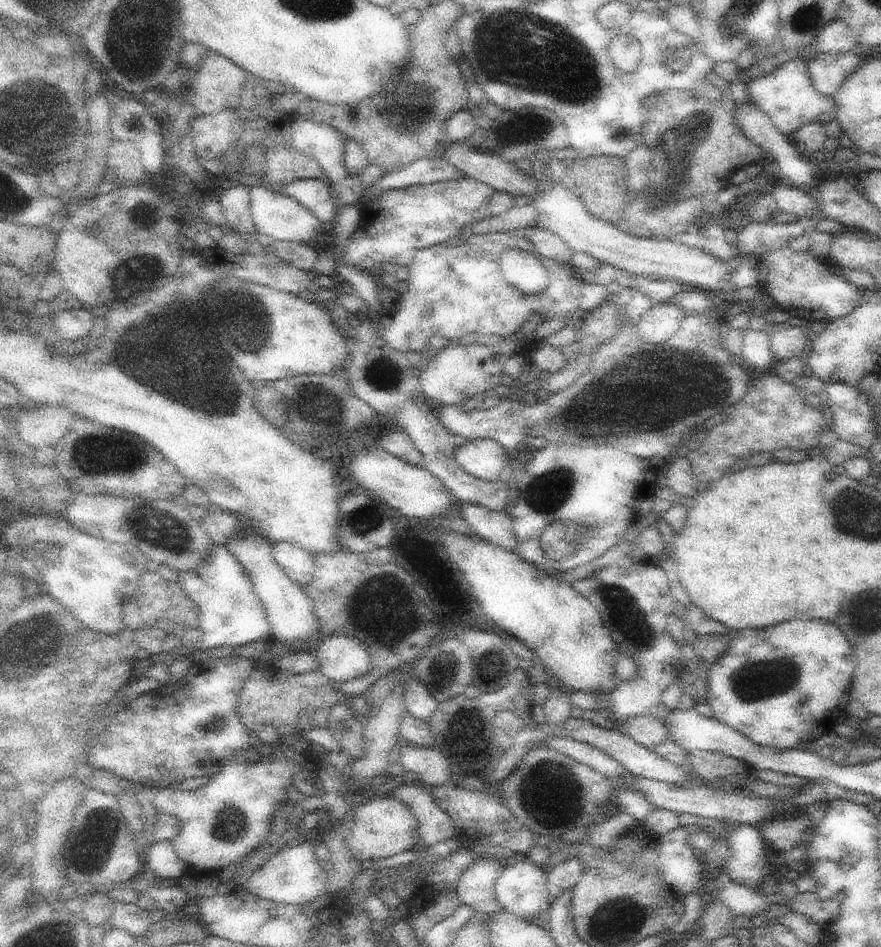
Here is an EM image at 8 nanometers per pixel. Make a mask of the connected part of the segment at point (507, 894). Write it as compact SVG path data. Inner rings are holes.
M527 857L505 862L504 867L495 886L501 906L523 919L549 912L552 904L548 890L549 873Z

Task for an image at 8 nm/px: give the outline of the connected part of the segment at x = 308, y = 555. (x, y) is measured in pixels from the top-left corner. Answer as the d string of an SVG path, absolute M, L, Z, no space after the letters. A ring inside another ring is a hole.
M290 541L274 543L274 558L280 568L303 589L315 573L313 554L303 546Z

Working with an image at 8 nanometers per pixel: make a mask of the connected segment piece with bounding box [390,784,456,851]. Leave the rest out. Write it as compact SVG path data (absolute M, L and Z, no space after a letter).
M414 784L402 786L390 795L403 800L416 815L419 824L418 849L429 851L434 844L456 835L454 819L436 804L431 792Z

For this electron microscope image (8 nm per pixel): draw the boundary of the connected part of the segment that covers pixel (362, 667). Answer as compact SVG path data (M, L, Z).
M332 635L322 639L318 646L312 650L312 654L317 658L320 672L323 672L324 676L327 676L337 685L367 675L372 669L368 649L364 646L364 643L361 643L360 640L353 636Z

